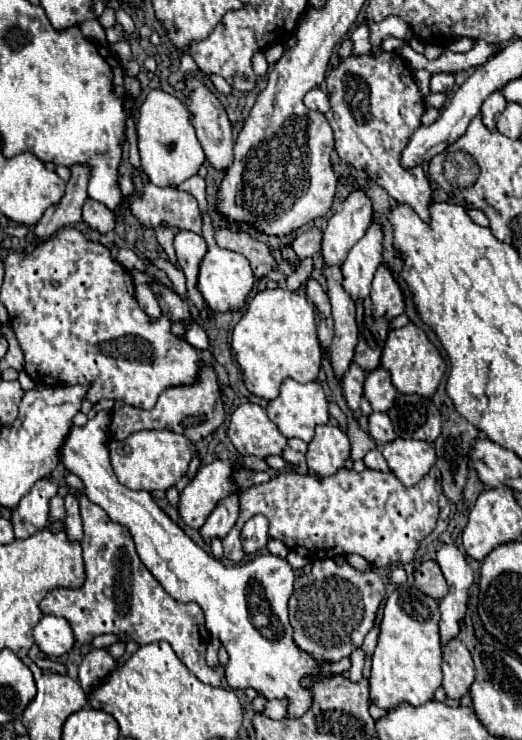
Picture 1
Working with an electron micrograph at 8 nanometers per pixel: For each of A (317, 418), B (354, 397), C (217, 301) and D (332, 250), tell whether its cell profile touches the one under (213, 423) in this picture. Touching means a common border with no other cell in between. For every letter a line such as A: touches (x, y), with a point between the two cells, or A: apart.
A: apart
B: apart
C: apart
D: apart

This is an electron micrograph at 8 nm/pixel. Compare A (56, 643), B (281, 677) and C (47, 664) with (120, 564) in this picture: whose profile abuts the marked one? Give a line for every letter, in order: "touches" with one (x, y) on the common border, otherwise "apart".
A: touches (67, 622)
B: touches (145, 564)
C: apart

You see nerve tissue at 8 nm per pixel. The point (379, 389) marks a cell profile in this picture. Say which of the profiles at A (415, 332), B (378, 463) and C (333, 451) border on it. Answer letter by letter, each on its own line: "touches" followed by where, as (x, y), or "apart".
A: touches (390, 377)
B: apart
C: apart

